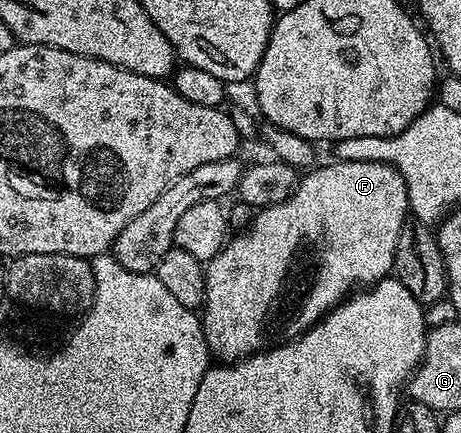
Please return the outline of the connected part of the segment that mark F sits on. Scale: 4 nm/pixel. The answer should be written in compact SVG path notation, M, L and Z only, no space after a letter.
M332 161L332 166L319 166L316 170L304 173L299 179L299 185L295 187L289 197L281 200L281 204L262 207L259 214L251 222L251 227L244 234L239 234L230 239L219 255L211 262L206 263L207 298L201 307L201 321L203 335L207 341L208 351L215 354L219 360L238 360L248 358L251 354L257 354L268 344L282 344L304 334L308 328L314 326L325 317L329 311L340 302L344 301L352 292L360 288L370 288L382 278L388 277L395 269L395 251L399 249L399 237L403 227L409 218L407 204L407 189L401 172L390 166L387 162L340 162Z

